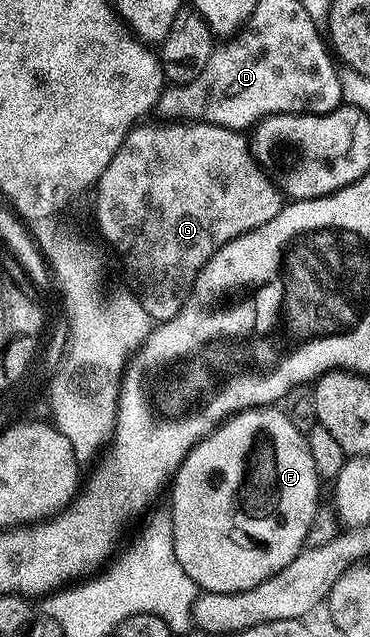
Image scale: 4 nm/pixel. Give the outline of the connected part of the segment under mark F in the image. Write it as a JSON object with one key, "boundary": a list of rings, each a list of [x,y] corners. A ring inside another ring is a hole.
{"boundary":[[[274,405],[240,410],[216,426],[187,453],[171,484],[169,511],[176,558],[198,589],[208,594],[245,592],[281,572],[303,551],[305,534],[321,509],[321,479],[309,456],[306,433],[293,428],[289,416]]]}

